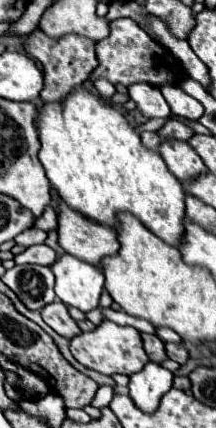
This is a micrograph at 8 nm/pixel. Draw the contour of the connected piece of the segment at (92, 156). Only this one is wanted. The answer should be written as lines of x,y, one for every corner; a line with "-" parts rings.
73,90
59,104
43,104
37,116
41,150
39,160
53,188
61,194
65,204
89,220
119,230
119,214
129,212
147,226
155,236
171,246
181,246
185,238
185,190
181,182
169,172
163,158
141,146
139,134
129,126
125,116
115,110
109,102
93,96
87,90

